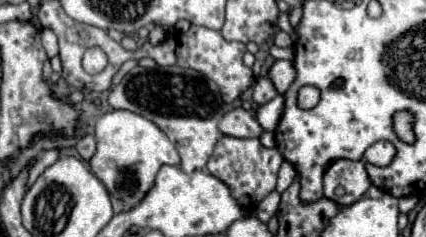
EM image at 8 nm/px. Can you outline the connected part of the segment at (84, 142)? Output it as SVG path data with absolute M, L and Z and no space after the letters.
M87 134L87 136L79 138L79 142L77 142L75 148L77 148L77 152L81 154L83 160L89 160L95 154L95 138L91 134Z

